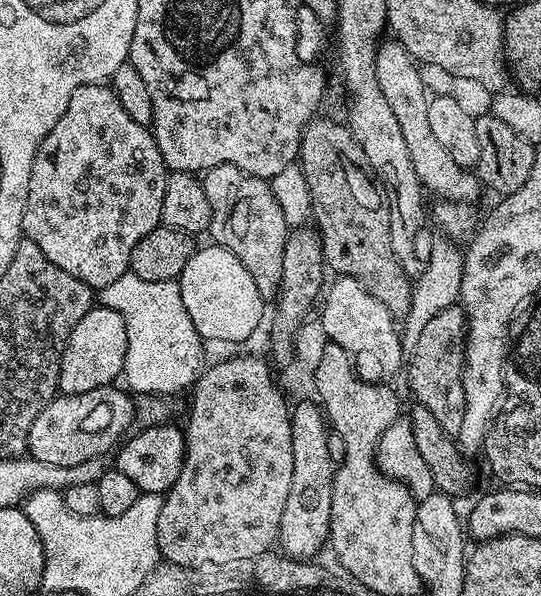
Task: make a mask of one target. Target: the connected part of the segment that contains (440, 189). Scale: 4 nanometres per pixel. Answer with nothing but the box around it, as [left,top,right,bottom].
[375,40,481,204]

